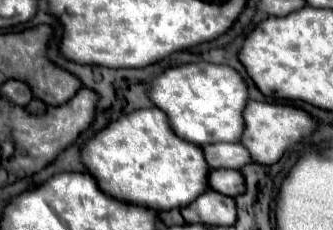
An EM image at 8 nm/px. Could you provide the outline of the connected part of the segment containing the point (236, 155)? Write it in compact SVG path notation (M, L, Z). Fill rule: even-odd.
M209 144L209 146L203 146L201 150L211 168L239 170L245 164L251 164L249 154L241 144L239 146L237 144Z

